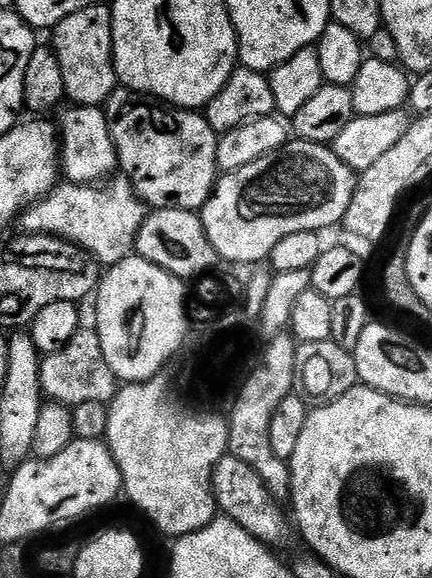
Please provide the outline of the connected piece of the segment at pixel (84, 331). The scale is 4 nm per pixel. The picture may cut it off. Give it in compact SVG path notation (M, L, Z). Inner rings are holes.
M83 327L73 336L71 343L63 351L48 354L41 364L41 392L50 402L66 407L76 407L83 403L105 405L119 392L117 376L111 371L103 355L96 328Z

